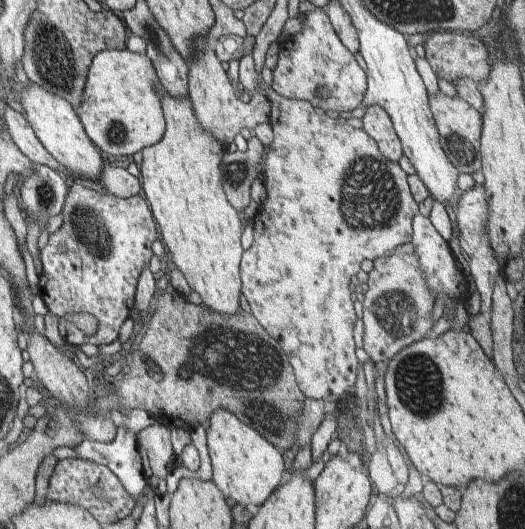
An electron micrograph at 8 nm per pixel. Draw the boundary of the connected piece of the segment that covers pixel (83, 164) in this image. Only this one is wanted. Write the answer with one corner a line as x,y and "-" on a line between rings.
30,81
18,85
16,90
17,100
24,108
23,115
35,131
43,149
53,155
63,165
64,171
74,177
97,181
104,165
102,155
90,141
89,135
86,135
86,130
71,103

